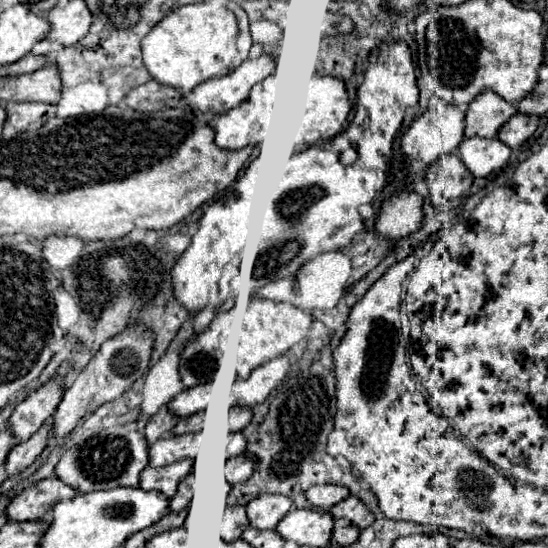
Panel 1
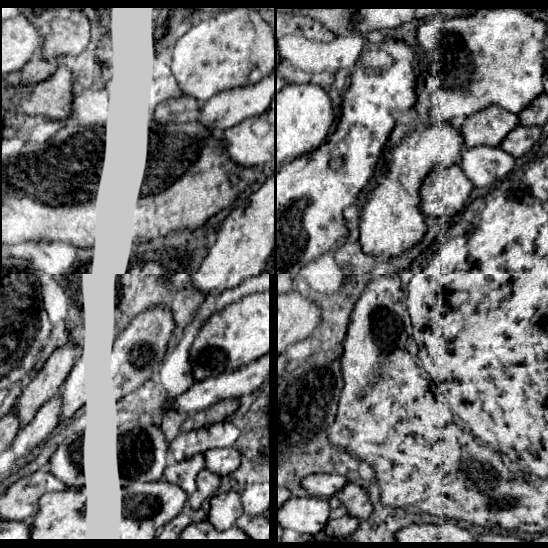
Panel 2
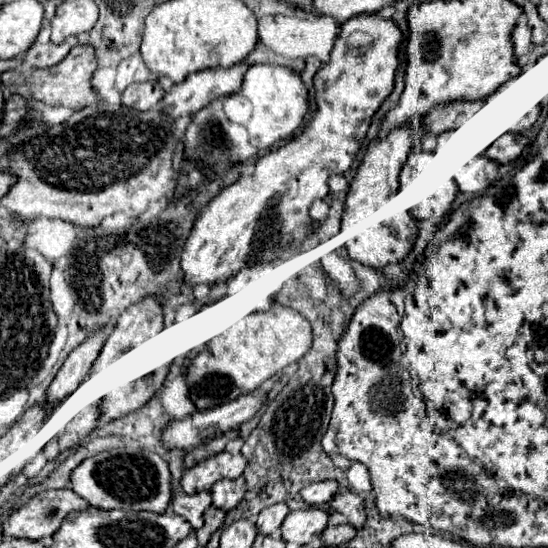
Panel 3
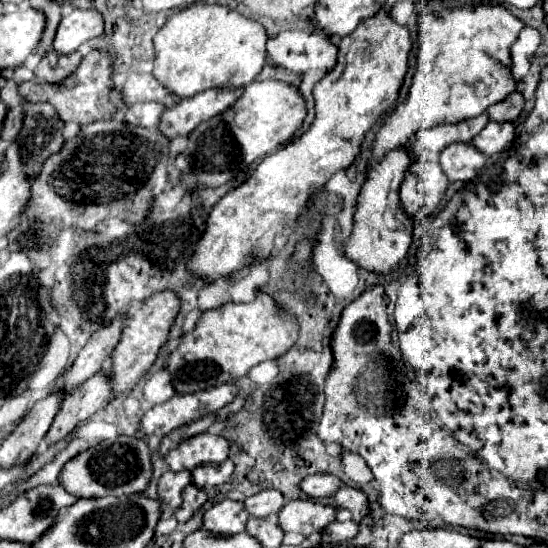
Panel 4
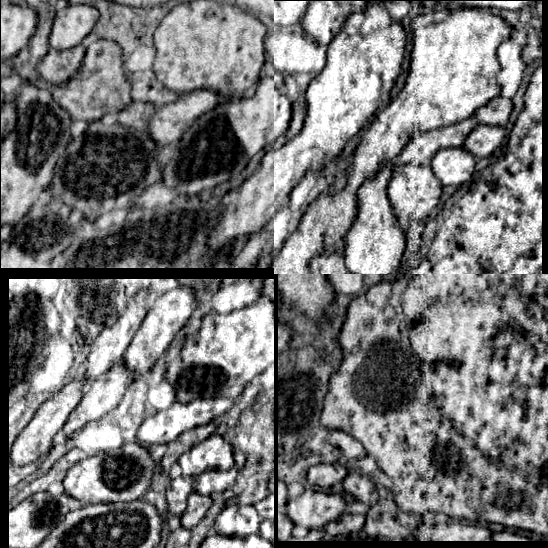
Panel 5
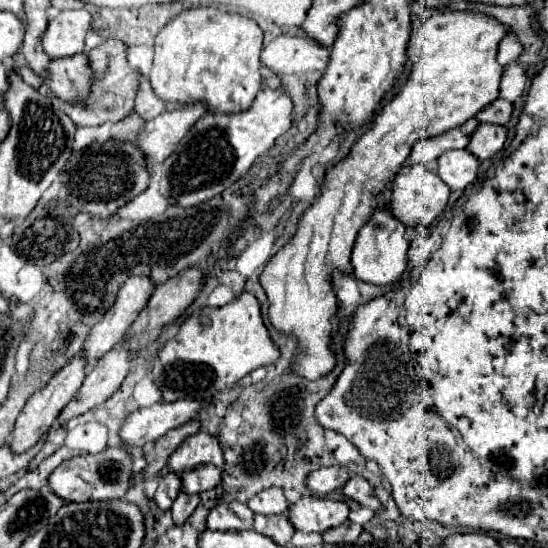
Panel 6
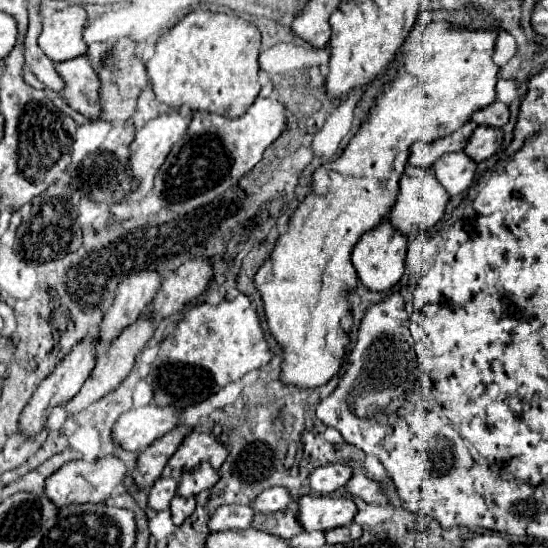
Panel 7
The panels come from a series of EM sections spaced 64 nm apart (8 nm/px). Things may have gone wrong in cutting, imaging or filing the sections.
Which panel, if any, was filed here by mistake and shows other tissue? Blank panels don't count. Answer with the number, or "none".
none

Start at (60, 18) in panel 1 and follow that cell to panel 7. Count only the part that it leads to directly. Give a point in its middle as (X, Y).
(61, 35)

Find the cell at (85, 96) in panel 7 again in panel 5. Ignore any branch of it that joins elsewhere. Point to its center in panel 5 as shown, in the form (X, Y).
(60, 67)

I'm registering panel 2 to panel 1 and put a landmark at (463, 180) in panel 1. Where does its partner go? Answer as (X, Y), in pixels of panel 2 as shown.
(464, 186)

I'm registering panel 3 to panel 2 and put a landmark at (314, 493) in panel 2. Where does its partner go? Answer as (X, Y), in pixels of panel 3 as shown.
(308, 505)

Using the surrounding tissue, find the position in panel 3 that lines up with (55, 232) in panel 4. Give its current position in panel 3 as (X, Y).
(46, 219)

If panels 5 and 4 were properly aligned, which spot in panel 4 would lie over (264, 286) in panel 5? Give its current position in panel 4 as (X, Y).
(255, 282)

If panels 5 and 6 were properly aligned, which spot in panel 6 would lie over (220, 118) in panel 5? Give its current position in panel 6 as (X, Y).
(219, 124)

